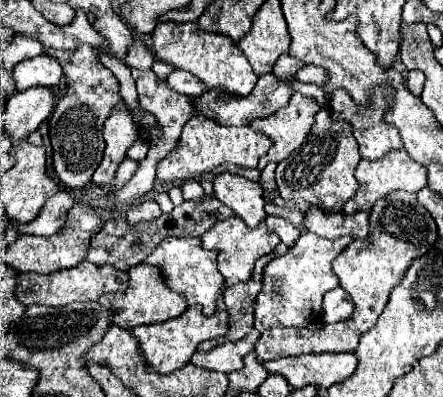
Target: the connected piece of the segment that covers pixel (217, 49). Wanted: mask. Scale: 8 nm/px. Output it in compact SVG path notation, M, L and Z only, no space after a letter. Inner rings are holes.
M159 23L153 31L153 53L159 61L171 65L173 69L193 73L207 87L207 91L221 89L233 97L247 97L257 81L249 61L243 57L243 53L239 53L235 43L227 41L223 35L203 33L195 23Z

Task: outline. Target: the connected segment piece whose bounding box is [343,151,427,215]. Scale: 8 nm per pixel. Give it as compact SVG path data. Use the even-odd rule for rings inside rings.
M405 151L389 153L387 157L383 157L379 161L361 161L355 177L359 181L359 189L357 189L355 197L345 203L345 207L343 207L345 215L353 215L357 211L367 211L369 213L377 199L381 199L381 197L385 197L393 191L403 189L403 191L409 191L409 193L417 193L419 189L427 187L427 169L421 163L413 161Z

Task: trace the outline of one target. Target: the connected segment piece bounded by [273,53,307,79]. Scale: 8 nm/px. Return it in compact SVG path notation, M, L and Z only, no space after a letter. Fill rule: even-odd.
M285 53L285 55L281 55L279 59L277 59L277 63L275 63L275 67L273 67L273 73L277 75L277 77L289 77L289 75L293 75L293 73L297 73L301 67L305 67L307 63L303 63L303 61L299 61L299 59L293 59L289 53Z

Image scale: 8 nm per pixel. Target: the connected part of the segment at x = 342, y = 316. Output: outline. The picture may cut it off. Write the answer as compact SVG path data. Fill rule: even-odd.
M333 289L323 297L323 323L339 323L339 321L347 321L355 311L355 305L351 301L351 297L341 289Z

